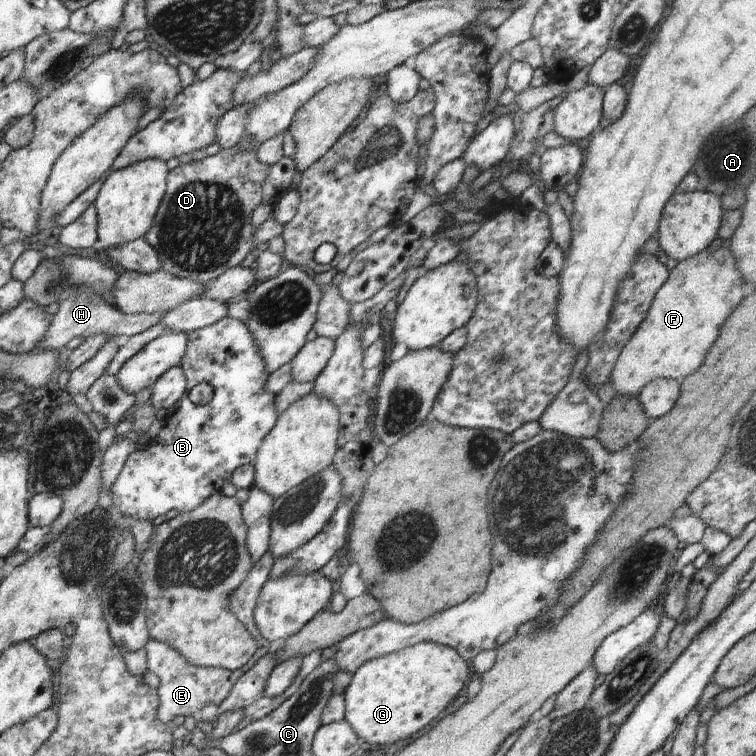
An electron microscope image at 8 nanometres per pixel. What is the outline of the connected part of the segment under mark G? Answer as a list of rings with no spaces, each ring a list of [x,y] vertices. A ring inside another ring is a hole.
[[[422,642],[382,658],[370,660],[354,672],[350,684],[342,692],[345,699],[345,720],[354,732],[372,746],[390,746],[406,740],[430,724],[464,688],[468,678],[468,664],[455,648],[432,642]]]

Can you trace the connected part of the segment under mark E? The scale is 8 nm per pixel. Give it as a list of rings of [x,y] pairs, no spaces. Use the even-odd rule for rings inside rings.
[[[152,638],[146,642],[144,650],[147,652],[148,671],[154,672],[160,678],[159,686],[156,688],[159,700],[157,715],[160,722],[167,725],[178,716],[197,716],[207,702],[213,703],[214,708],[217,709],[228,698],[228,693],[238,678],[244,674],[244,669],[231,671],[222,667],[192,666],[182,658],[182,654],[172,650],[166,643]]]

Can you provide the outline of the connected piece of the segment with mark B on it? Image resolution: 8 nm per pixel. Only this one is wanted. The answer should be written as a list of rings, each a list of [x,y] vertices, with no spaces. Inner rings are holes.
[[[232,317],[222,318],[216,324],[186,332],[186,340],[186,354],[180,366],[186,377],[187,392],[182,395],[180,406],[172,415],[164,418],[165,425],[157,437],[150,439],[149,444],[144,446],[144,450],[136,448],[128,456],[110,488],[112,506],[134,520],[150,522],[170,510],[190,512],[200,506],[210,494],[222,490],[236,468],[255,463],[264,436],[274,428],[278,420],[276,395],[266,390],[268,372],[258,344],[246,323]],[[200,382],[208,382],[214,390],[212,399],[205,405],[195,405],[188,399],[190,390]]]

